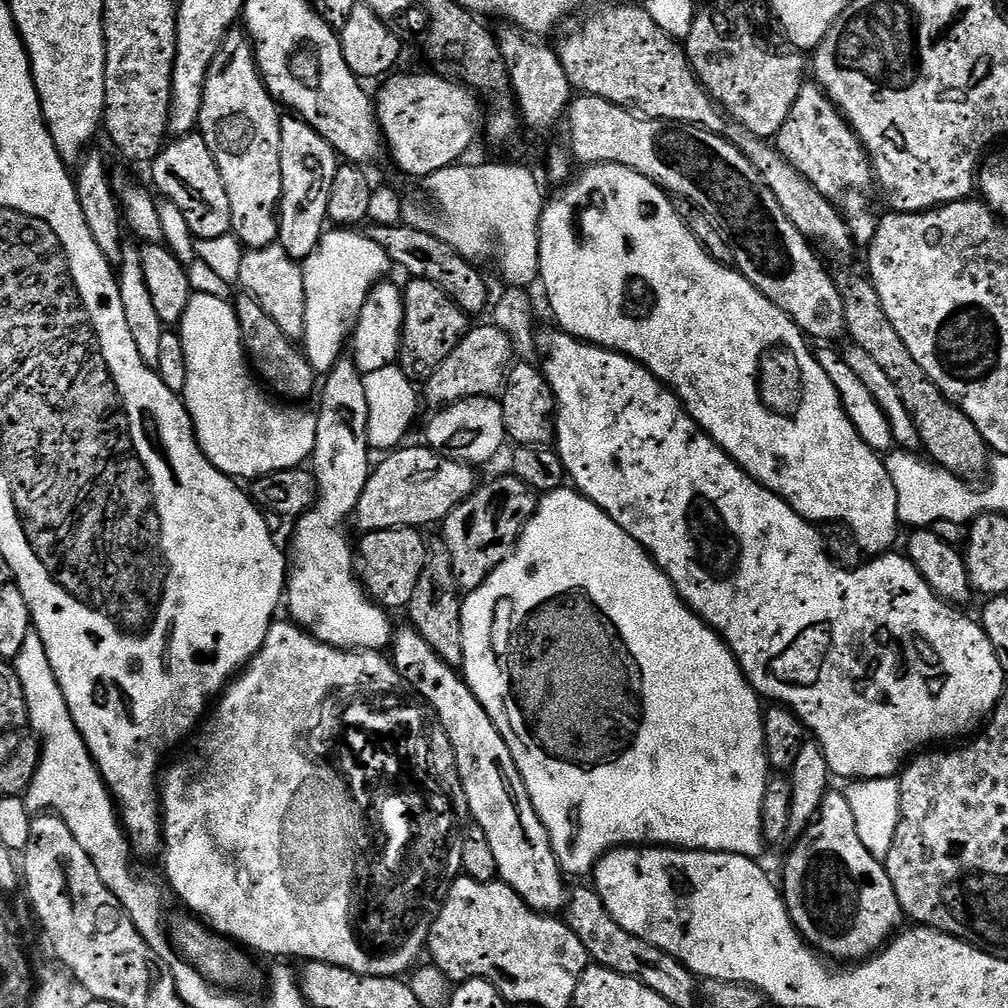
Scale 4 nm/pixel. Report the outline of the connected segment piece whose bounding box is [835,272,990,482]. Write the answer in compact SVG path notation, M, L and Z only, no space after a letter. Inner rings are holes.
M844 272L835 277L840 287L842 306L844 307L844 326L851 343L862 346L866 354L871 354L886 370L886 375L894 386L898 386L898 394L902 394L902 402L906 402L906 410L910 410L910 418L914 418L914 426L918 426L920 443L923 451L930 457L931 463L954 474L957 480L971 482L990 468L990 449L982 438L978 426L960 409L957 404L945 396L943 390L931 380L914 362L914 354L906 350L906 342L898 338L898 330L890 326L890 318L886 318L886 310L882 310L882 302L878 298L878 290L874 290L872 281L867 275L856 272Z

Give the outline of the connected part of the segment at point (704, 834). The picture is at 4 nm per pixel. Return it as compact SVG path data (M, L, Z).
M568 486L559 488L556 492L543 493L536 505L536 513L532 515L530 522L524 527L523 532L520 533L520 540L516 543L516 549L493 570L490 578L486 578L486 582L482 582L482 586L478 586L473 592L467 593L463 597L462 603L464 606L462 610L462 646L464 647L462 675L468 681L470 690L478 698L478 702L482 702L486 714L490 714L494 726L498 726L498 730L502 734L506 746L510 746L510 754L514 754L514 762L522 774L522 782L530 794L534 810L538 814L542 826L546 826L556 860L560 863L561 872L567 874L569 877L584 876L587 872L589 875L595 869L596 863L605 854L611 852L613 848L640 846L643 844L648 846L667 846L669 848L686 848L694 852L729 852L730 854L753 858L759 857L758 854L760 851L765 851L766 845L764 843L764 835L762 834L762 798L768 789L770 767L767 755L764 753L764 712L762 711L762 707L760 708L760 704L762 705L761 697L757 696L755 690L748 685L748 679L745 678L744 671L741 670L735 654L716 635L713 628L709 628L700 617L695 616L688 609L688 605L676 593L676 587L670 582L670 578L664 573L664 569L659 568L652 561L652 557L649 556L648 551L634 538L630 538L626 534L626 530L622 530L622 526L615 524L594 501L587 500L585 496L580 495L579 492Z

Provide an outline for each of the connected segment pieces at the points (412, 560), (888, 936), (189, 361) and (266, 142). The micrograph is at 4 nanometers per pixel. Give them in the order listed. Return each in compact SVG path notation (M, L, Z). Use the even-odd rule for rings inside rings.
M391 528L363 533L358 540L358 572L366 585L366 591L377 604L385 609L407 609L410 598L414 598L414 586L422 578L426 559L426 540L414 528Z
M829 790L819 814L797 844L784 864L784 884L782 880L792 924L829 961L860 962L875 956L897 935L902 913L887 867L858 838L851 799Z
M212 292L189 295L178 331L182 338L182 350L186 350L186 390L182 393L182 399L192 419L192 426L196 429L196 440L200 443L205 458L219 472L233 478L245 476L245 481L248 482L258 476L301 467L311 457L316 445L317 413L307 412L304 406L285 406L265 391L250 367L235 307Z
M233 30L224 37L222 46L218 54L214 54L214 62L210 62L210 70L206 74L206 86L204 87L204 97L202 98L202 110L200 111L200 123L198 125L198 135L210 146L210 154L214 154L214 162L218 162L218 174L222 174L222 182L226 182L226 194L230 197L230 216L232 218L231 235L240 241L245 249L265 248L277 243L280 238L280 195L282 194L282 130L280 121L282 119L281 105L276 103L275 98L268 92L268 87L264 85L264 79L260 77L260 67L256 64L256 50L251 36L244 30Z

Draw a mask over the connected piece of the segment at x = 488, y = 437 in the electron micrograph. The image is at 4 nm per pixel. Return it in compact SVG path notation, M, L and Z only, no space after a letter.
M479 396L441 407L437 412L440 413L428 424L426 444L446 458L479 466L494 459L499 454L500 447L506 444L504 415L499 399Z

